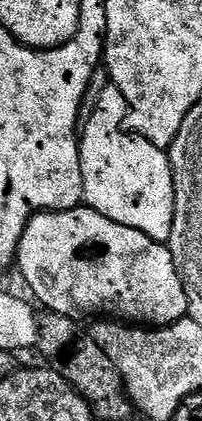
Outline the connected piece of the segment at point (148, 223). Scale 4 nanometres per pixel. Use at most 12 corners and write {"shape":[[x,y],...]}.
{"shape":[[110,85],[79,135],[84,206],[168,244],[166,148]]}

